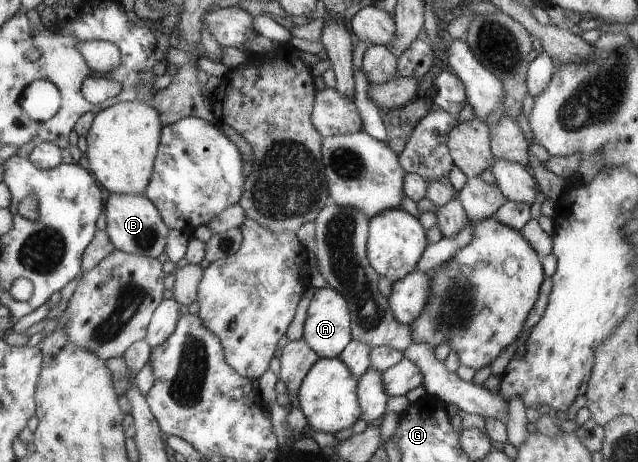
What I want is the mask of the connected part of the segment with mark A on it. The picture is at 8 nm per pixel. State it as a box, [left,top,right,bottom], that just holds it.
[302,286,352,357]

